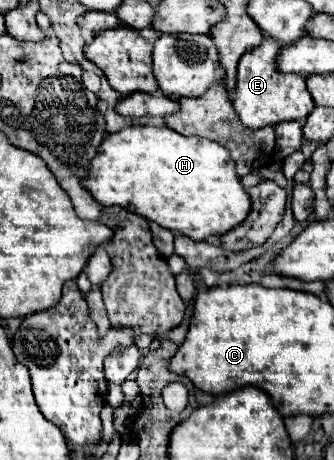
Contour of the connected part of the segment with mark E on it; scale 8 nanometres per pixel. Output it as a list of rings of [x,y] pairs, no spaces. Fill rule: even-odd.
[[[265,38],[257,48],[245,52],[239,60],[237,84],[231,92],[231,100],[241,122],[253,130],[261,126],[275,126],[285,120],[305,120],[315,108],[315,102],[305,88],[305,78],[301,74],[287,74],[277,68],[279,52],[281,44],[273,38]]]

